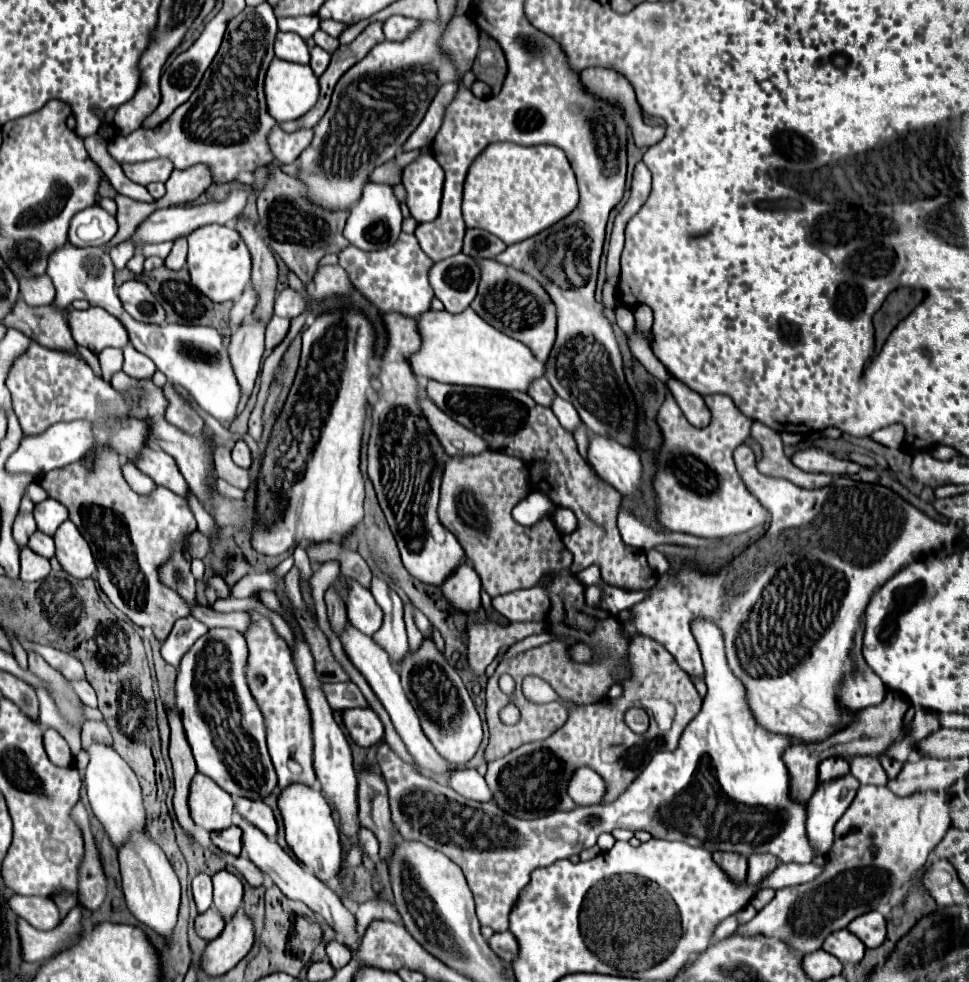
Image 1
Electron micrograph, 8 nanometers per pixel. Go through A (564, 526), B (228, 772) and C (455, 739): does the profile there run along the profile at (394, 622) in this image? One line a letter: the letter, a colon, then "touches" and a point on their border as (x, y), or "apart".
A: apart
B: apart
C: touches (403, 658)

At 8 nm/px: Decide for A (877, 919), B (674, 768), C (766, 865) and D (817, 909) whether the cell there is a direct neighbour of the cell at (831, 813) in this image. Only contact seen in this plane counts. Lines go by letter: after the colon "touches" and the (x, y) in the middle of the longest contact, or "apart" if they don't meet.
A: apart
B: touches (807, 832)
C: apart
D: touches (839, 819)

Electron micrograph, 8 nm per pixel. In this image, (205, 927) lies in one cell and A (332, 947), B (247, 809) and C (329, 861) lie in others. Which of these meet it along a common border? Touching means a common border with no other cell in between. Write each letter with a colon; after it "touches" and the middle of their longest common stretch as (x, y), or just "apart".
A: apart
B: apart
C: apart

